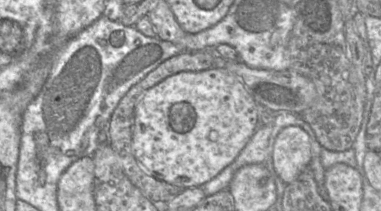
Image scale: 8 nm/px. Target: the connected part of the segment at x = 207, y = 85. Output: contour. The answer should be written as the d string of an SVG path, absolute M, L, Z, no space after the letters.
M217 67L198 72L182 71L162 80L152 88L148 89L140 97L136 104L134 113L132 151L141 167L155 178L182 189L201 188L205 183L215 178L223 169L237 158L239 153L255 133L257 120L257 103L241 80L232 73Z

